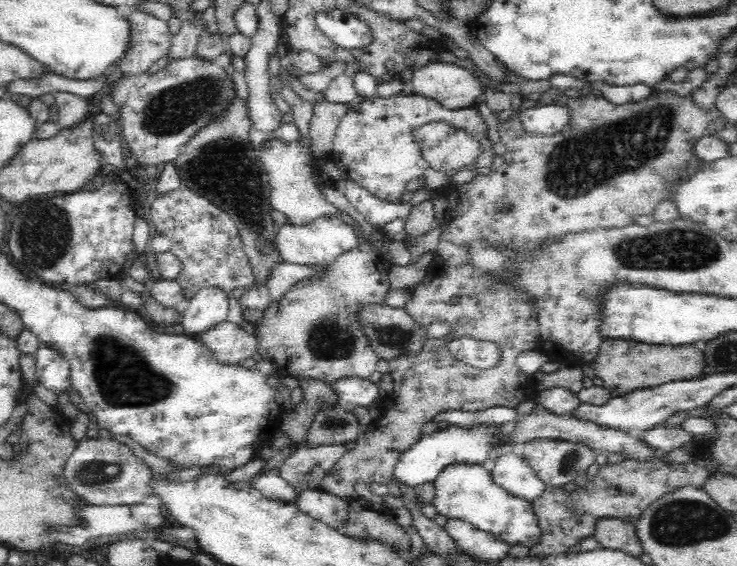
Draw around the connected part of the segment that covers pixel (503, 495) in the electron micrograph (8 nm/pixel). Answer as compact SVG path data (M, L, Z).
M454 464L446 467L434 480L435 498L432 505L437 514L469 522L482 532L489 532L494 538L510 546L532 548L540 542L541 524L530 501L514 496L493 481L491 472L482 465Z

